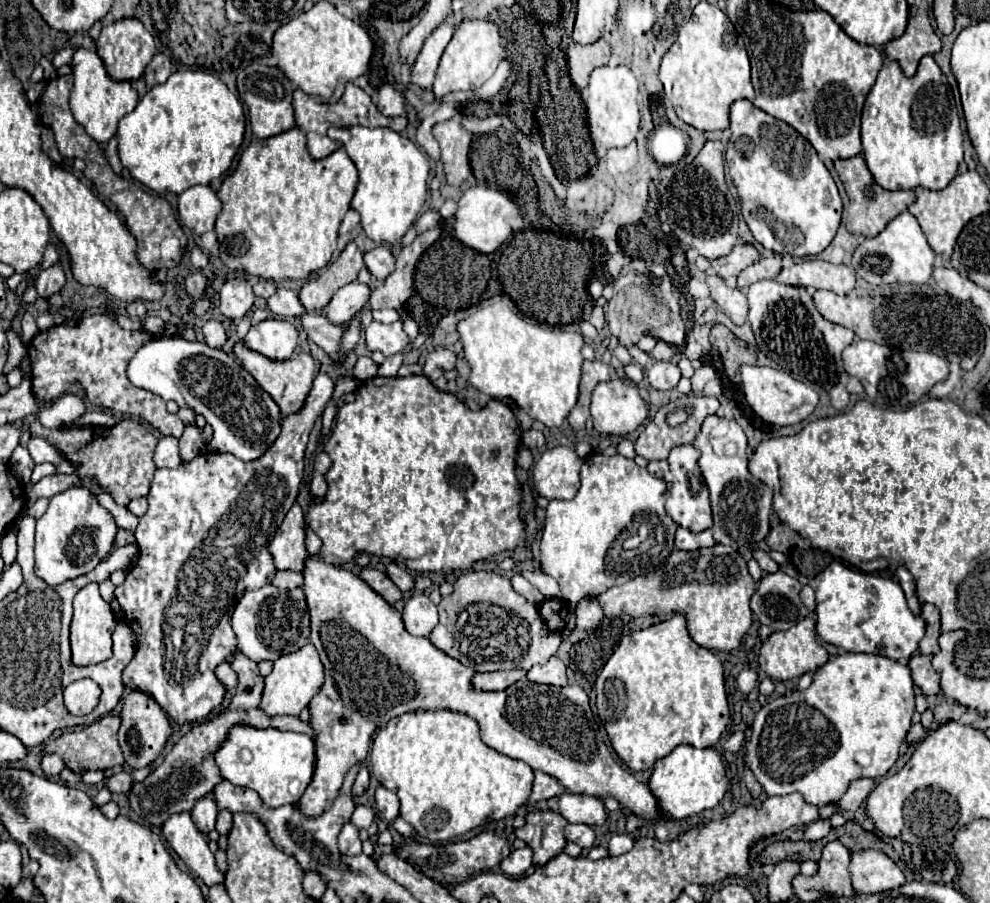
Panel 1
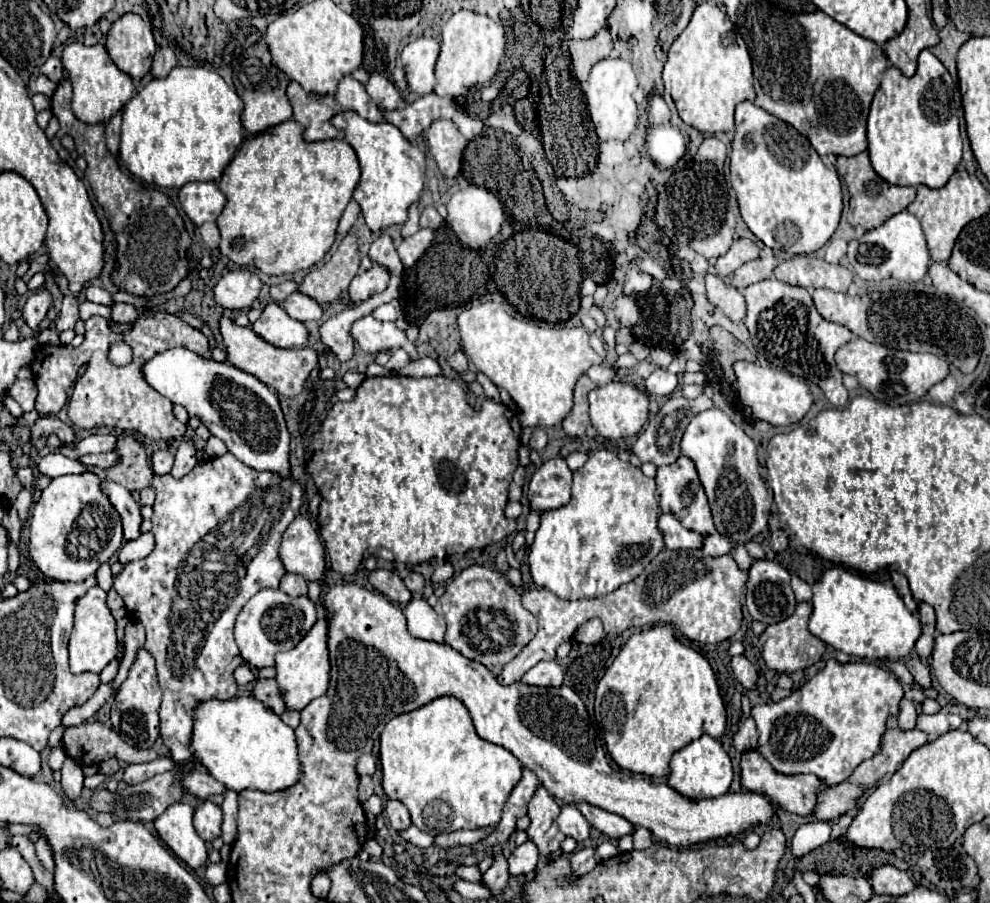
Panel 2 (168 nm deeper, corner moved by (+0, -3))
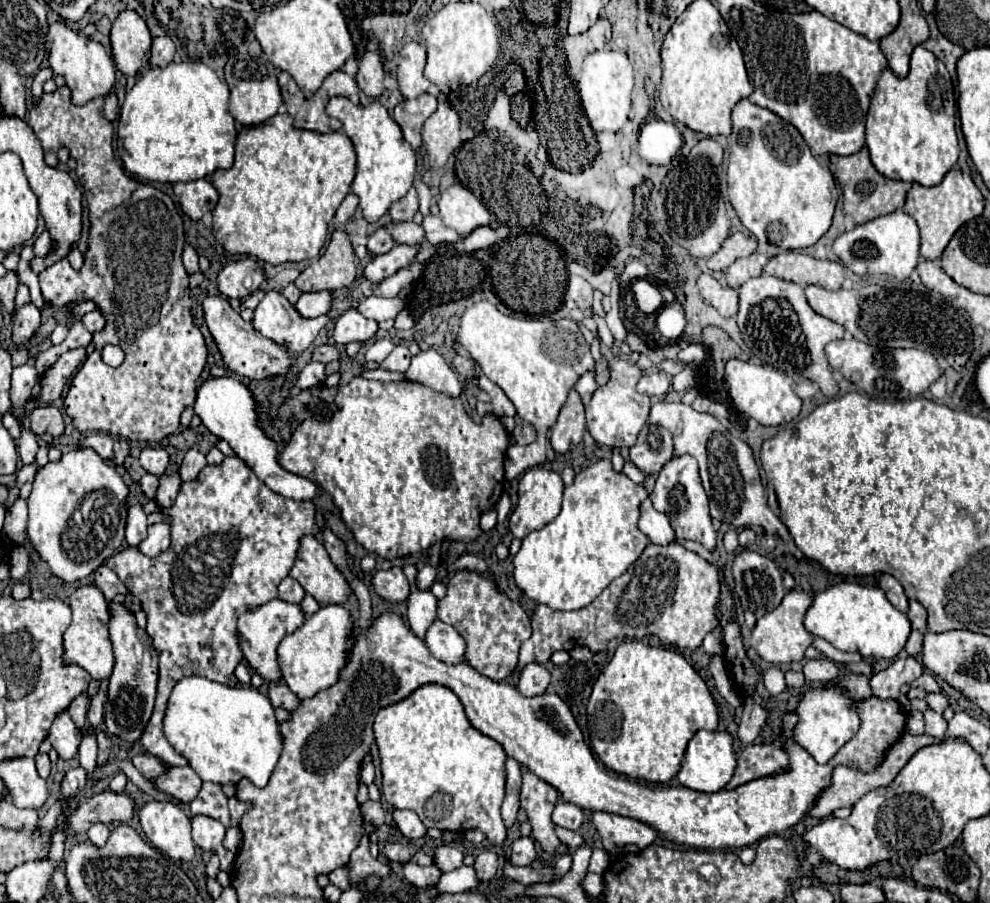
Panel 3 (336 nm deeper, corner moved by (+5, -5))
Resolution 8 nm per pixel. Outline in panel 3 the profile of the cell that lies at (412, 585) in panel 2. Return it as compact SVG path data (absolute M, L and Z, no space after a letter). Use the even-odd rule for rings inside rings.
M424 565L420 571L418 571L418 577L416 577L416 587L422 589L422 591L428 591L432 587L436 579L436 571L430 567L430 565Z

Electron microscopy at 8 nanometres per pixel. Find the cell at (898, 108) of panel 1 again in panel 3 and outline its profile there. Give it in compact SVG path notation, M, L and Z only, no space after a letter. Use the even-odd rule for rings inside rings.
M918 45L912 51L910 73L900 79L884 69L866 115L866 145L874 167L888 179L938 185L958 161L958 137L954 129L956 99L952 79L934 53Z

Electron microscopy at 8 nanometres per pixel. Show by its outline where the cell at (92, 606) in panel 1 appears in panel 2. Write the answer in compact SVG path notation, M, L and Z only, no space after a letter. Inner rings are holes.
M91 587L75 607L75 625L69 639L69 665L71 673L79 675L85 671L101 673L103 667L115 657L117 653L117 635L115 635L115 619L105 605L107 593L101 587Z

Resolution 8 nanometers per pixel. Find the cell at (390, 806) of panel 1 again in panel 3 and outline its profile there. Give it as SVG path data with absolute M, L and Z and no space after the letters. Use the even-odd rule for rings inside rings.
M394 811L394 823L406 839L420 839L426 835L426 827L414 811Z

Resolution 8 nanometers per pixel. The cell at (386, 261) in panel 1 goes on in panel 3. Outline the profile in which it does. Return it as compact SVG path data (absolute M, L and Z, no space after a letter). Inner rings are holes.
M386 227L376 229L370 237L368 237L368 251L372 251L374 255L382 255L386 251L390 251L394 247L394 239L388 233Z

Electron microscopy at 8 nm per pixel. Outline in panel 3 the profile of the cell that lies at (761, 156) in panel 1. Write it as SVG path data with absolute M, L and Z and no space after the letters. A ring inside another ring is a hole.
M748 99L732 109L732 125L728 197L744 227L782 249L814 245L830 229L838 201L838 187L830 169L812 157L794 125Z

